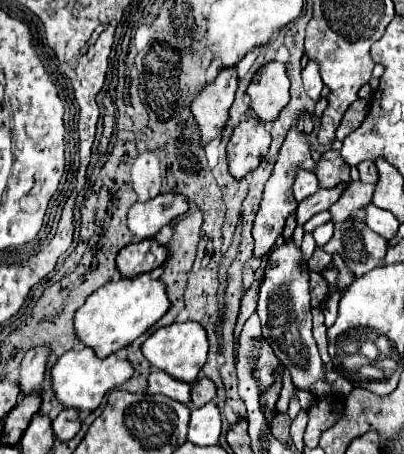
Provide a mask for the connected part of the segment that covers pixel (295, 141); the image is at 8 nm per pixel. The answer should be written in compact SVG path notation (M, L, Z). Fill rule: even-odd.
M294 124L290 128L290 132L286 134L286 140L278 152L278 160L274 164L274 172L268 178L264 192L262 192L262 202L260 202L260 210L256 214L254 220L254 228L252 228L252 236L254 236L254 258L262 260L272 246L276 244L276 240L282 236L284 224L288 220L288 216L295 213L298 203L293 196L293 182L296 176L296 170L306 168L306 170L314 170L314 160L310 156L310 144L308 144L308 136L298 128L298 124Z

